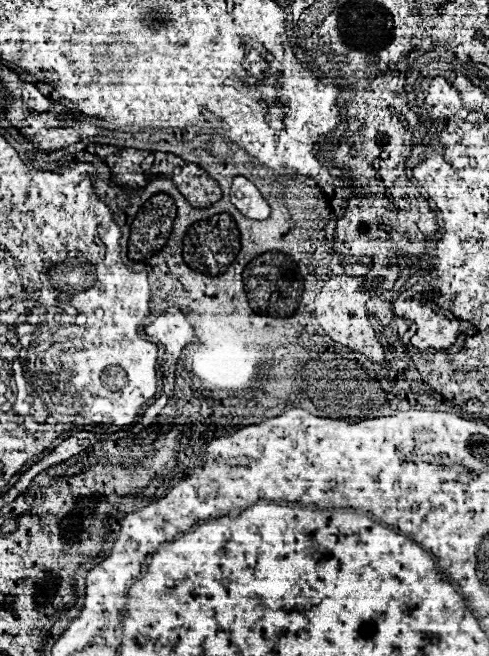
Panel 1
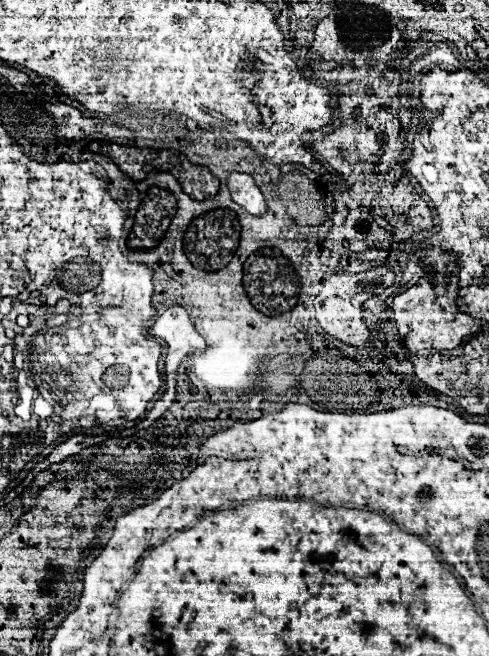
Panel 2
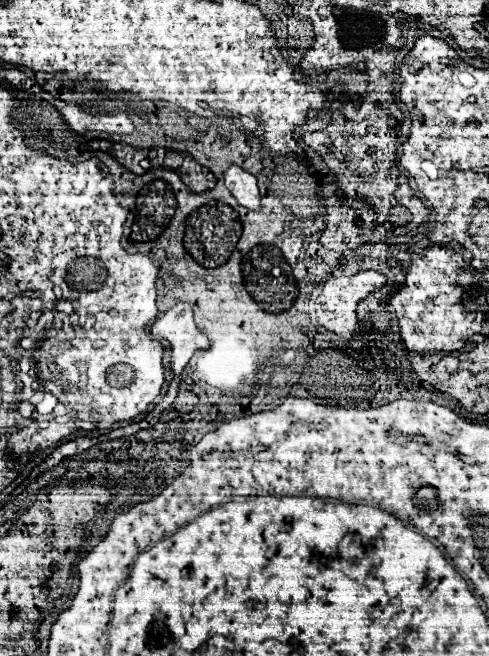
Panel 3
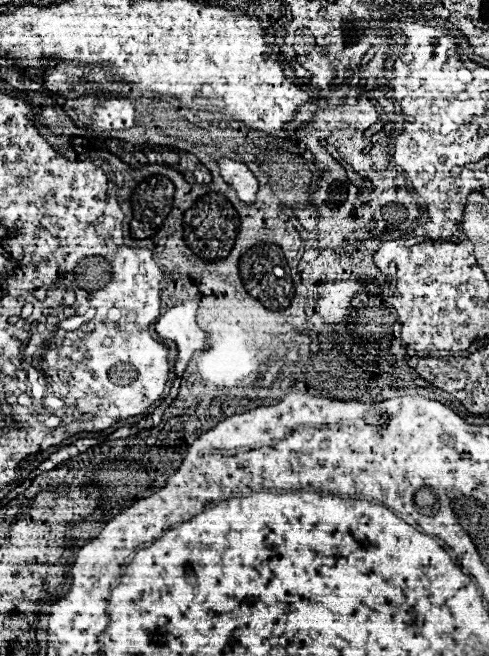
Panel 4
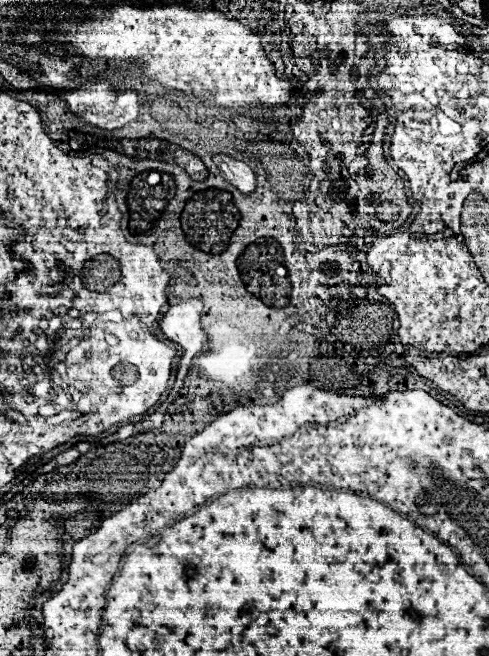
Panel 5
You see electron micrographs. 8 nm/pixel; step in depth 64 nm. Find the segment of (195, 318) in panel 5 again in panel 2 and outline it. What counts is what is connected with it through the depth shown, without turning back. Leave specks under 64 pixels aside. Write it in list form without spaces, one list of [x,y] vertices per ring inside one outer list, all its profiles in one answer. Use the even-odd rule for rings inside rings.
[[[170,306],[164,310],[148,328],[152,336],[158,336],[166,342],[166,378],[168,382],[176,376],[176,368],[184,360],[184,356],[190,350],[206,348],[204,338],[194,330],[194,324],[190,322],[188,310],[184,306]]]

